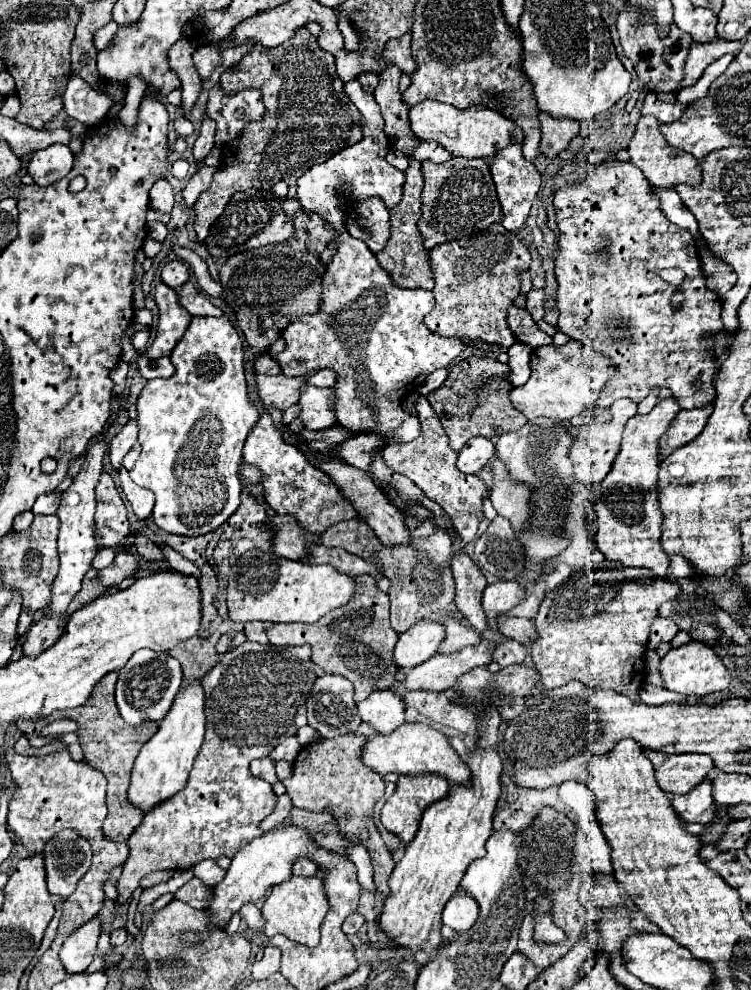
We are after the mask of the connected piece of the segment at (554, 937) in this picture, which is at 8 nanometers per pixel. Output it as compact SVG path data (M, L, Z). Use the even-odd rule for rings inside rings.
M541 895L535 899L537 901L537 923L535 923L535 941L539 943L559 943L565 941L565 933L551 921L551 905L549 901Z

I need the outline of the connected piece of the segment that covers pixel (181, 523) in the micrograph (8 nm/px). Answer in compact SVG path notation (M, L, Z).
M227 315L221 317L193 317L187 333L169 355L175 373L169 379L151 379L137 399L137 423L141 455L129 469L129 477L151 489L157 497L153 507L153 521L167 533L197 537L223 525L239 507L241 479L239 465L241 451L249 431L259 421L261 413L247 393L247 379L243 369L243 345Z

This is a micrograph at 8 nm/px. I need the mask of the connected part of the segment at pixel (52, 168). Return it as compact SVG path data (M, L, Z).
M55 143L49 145L47 149L35 151L27 171L33 175L37 185L51 185L71 171L73 161L75 161L73 151L67 145Z

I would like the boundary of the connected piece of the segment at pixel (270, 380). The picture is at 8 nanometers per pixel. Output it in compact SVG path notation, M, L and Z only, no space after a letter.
M317 371L299 375L299 377L289 377L289 375L257 375L257 387L259 387L259 395L263 399L263 405L267 407L277 407L281 411L285 411L289 405L299 401L299 393L301 387L307 385L309 377L313 377Z

